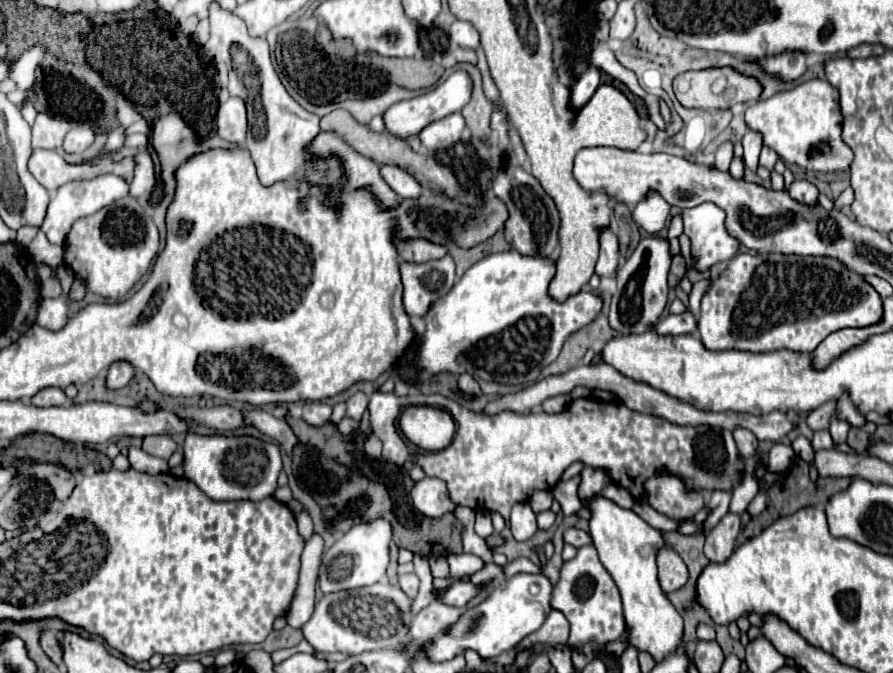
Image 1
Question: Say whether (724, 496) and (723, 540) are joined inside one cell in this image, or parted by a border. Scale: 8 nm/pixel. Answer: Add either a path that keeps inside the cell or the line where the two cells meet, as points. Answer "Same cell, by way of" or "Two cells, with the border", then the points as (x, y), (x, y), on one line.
Two cells, with the border (705, 535), (711, 529), (713, 529), (713, 527), (716, 527), (719, 524), (719, 521), (728, 512), (730, 512)

